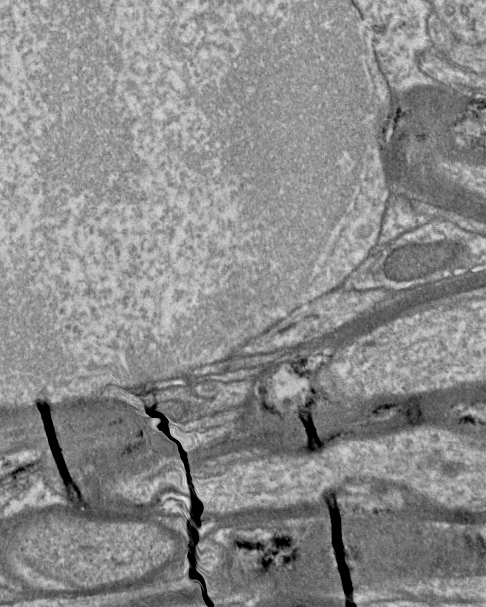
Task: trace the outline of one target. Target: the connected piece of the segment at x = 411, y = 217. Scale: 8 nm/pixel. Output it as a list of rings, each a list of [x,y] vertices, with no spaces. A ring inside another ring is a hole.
[[[392,194],[383,217],[376,248],[384,248],[403,233],[416,229],[429,221],[431,218],[414,211],[406,197]]]

